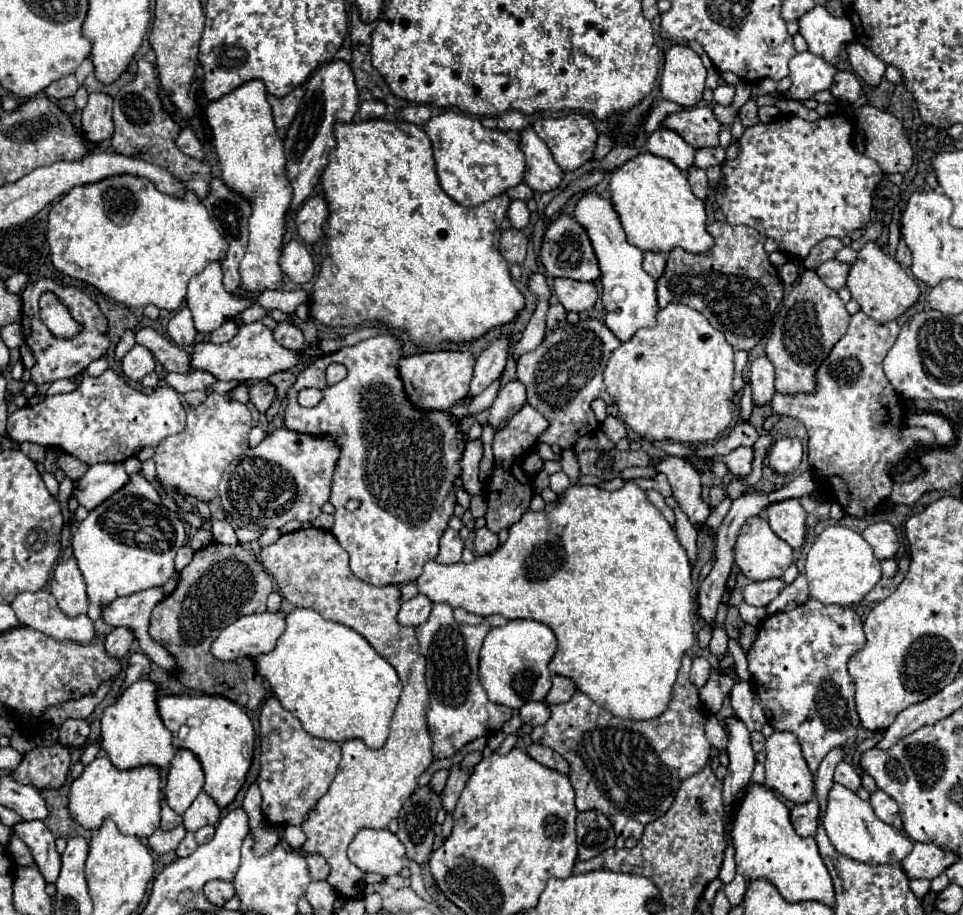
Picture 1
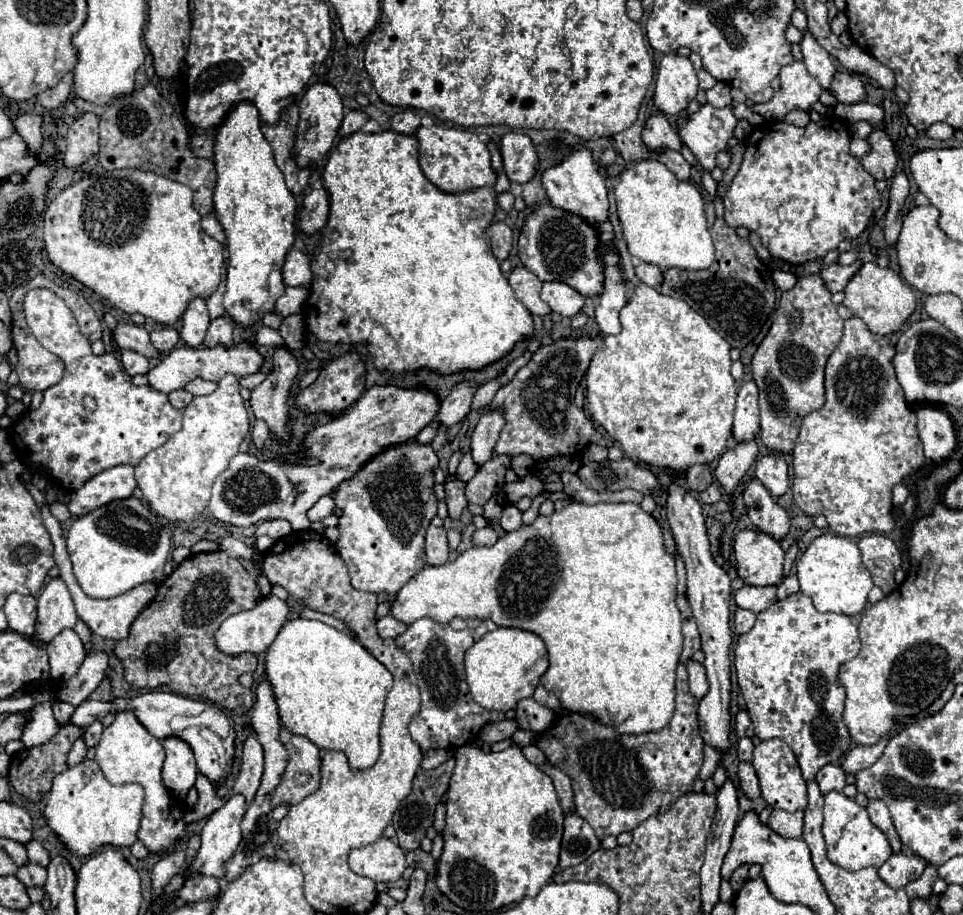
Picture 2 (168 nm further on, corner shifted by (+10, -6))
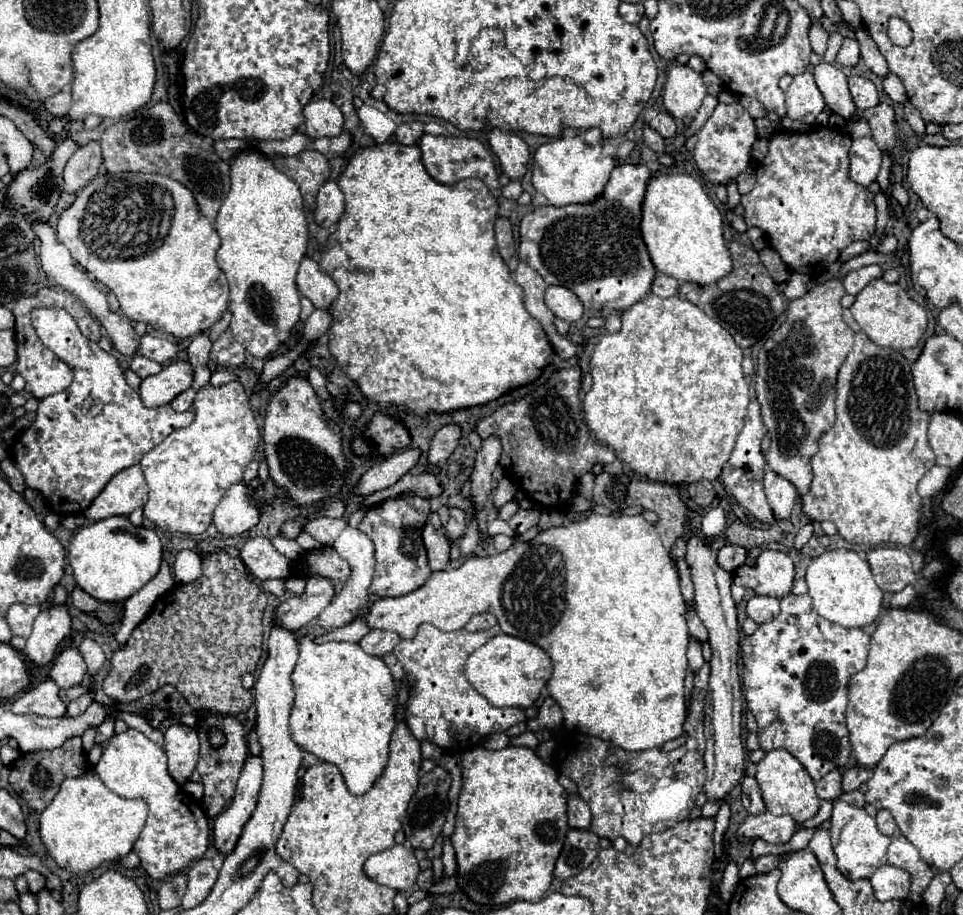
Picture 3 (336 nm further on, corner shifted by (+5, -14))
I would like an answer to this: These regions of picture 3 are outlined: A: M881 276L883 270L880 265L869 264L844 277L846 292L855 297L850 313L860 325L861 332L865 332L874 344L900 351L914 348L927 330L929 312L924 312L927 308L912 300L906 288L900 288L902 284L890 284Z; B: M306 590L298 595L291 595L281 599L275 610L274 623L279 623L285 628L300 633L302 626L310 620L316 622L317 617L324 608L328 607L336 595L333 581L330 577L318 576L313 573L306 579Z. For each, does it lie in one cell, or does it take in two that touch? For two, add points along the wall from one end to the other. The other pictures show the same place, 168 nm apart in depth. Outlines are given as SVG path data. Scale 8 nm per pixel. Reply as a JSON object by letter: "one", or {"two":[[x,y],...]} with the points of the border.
{"A":{"two":[[881,277],[872,279],[854,296]]},"B":"one"}

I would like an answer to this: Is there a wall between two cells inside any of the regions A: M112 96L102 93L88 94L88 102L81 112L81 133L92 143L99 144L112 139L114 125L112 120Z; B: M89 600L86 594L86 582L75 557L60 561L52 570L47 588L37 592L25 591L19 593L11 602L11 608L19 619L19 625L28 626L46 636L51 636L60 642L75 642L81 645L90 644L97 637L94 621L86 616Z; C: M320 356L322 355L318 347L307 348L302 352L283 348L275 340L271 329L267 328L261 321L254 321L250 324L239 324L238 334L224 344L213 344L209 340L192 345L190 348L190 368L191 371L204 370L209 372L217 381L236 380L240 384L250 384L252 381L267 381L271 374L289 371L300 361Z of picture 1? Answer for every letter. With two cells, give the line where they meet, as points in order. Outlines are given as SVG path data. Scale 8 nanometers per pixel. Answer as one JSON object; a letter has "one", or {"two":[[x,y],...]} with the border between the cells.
{"A":"one","B":{"two":[[47,588],[58,607],[64,613],[70,617],[82,613],[85,614]]},"C":"one"}

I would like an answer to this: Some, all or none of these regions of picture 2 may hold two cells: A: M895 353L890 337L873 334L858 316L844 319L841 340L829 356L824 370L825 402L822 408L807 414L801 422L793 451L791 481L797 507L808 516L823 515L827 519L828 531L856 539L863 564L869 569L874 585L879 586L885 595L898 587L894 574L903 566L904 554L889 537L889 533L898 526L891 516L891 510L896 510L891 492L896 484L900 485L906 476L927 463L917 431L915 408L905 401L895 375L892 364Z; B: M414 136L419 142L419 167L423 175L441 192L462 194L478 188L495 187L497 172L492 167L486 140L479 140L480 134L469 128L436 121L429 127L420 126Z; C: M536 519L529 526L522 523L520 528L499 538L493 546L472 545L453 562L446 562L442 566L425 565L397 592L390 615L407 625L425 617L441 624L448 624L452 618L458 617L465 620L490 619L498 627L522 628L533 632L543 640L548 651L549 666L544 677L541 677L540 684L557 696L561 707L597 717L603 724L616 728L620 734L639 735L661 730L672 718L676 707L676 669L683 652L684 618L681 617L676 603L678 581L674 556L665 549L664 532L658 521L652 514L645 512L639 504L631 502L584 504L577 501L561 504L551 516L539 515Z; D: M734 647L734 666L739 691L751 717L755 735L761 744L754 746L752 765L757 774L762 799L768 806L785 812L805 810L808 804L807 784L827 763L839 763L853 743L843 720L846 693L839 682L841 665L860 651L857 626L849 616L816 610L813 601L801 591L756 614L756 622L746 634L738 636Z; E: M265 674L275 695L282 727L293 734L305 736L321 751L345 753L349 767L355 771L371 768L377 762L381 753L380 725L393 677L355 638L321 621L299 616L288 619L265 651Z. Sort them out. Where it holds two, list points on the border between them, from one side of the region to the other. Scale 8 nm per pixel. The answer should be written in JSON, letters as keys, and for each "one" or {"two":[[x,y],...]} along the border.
{"A":{"two":[[888,534],[885,532],[866,532],[855,538]]},"B":"one","C":"one","D":{"two":[[761,741],[771,737],[780,737],[794,754],[802,777],[807,783]]},"E":"one"}

